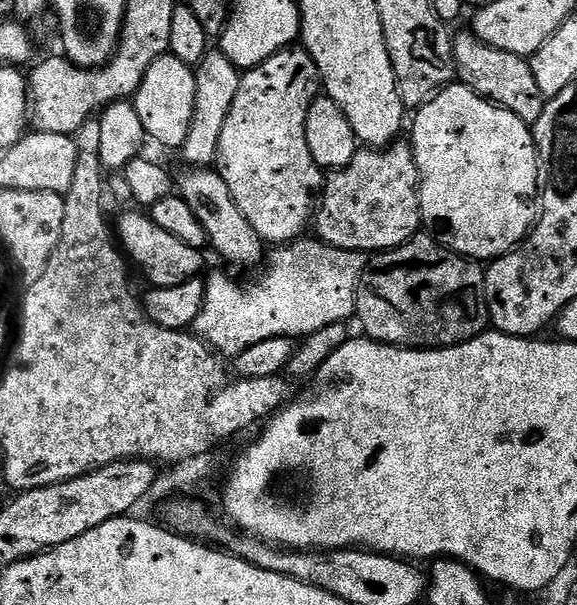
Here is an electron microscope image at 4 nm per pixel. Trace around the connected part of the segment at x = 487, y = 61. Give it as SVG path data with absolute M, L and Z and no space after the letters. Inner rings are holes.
M465 32L452 39L451 66L455 71L456 81L471 88L480 98L488 98L493 105L510 110L530 124L539 120L547 99L539 92L528 61L522 55L486 46L485 43L478 42L471 32Z

